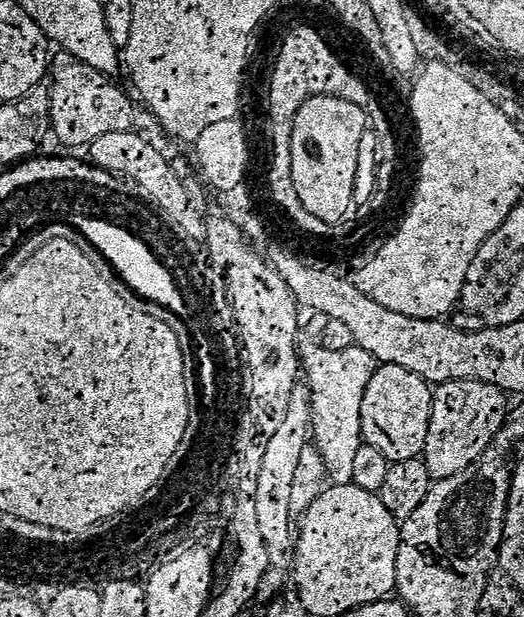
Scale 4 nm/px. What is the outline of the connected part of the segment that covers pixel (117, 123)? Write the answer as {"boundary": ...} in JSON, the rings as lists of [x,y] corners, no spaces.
{"boundary":[[[59,50],[53,56],[48,72],[48,123],[60,142],[86,149],[107,133],[124,133],[135,126],[134,103],[114,82],[67,51]]]}

